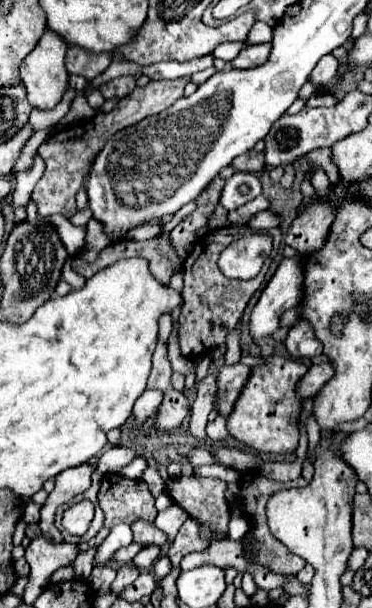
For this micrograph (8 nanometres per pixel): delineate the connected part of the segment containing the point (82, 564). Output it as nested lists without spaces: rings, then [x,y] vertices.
[[[93,547],[90,548],[89,550],[86,550],[85,552],[81,552],[76,557],[74,562],[72,563],[76,579],[82,579],[83,581],[88,580],[91,571],[93,569],[92,562],[96,552],[97,552],[97,547]]]

